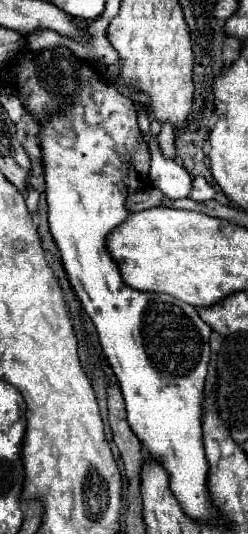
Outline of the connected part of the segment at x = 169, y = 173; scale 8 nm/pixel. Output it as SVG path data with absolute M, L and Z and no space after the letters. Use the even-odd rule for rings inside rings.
M156 138L150 140L150 156L152 156L152 166L148 176L152 186L160 188L168 198L186 198L192 190L192 178L186 172L186 168L176 164L174 160L164 158L158 150Z

